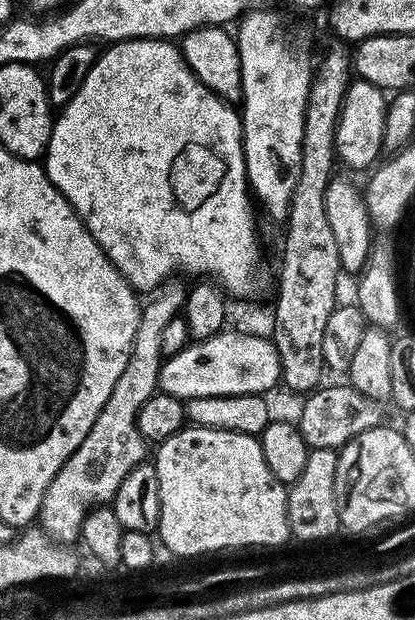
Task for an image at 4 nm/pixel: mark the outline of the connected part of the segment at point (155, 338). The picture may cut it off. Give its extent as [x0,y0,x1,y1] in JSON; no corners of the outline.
[39,283,187,543]

